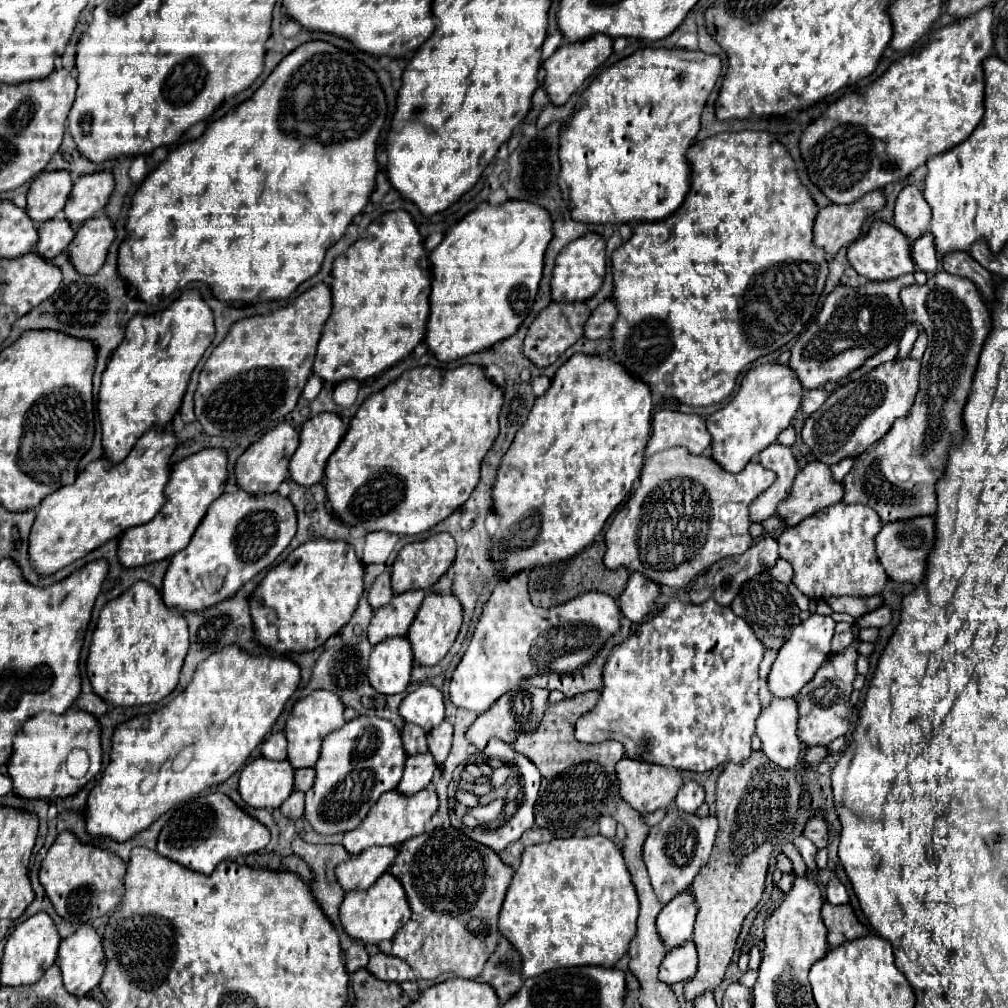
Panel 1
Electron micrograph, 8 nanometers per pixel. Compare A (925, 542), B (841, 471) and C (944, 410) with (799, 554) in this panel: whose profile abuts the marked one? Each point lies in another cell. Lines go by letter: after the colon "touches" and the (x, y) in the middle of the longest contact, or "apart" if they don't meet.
A: touches (876, 554)
B: apart
C: touches (866, 505)

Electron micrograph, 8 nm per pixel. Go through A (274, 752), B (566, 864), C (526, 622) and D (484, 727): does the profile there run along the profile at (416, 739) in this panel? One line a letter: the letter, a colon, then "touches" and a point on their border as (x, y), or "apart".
A: apart
B: apart
C: apart
D: apart

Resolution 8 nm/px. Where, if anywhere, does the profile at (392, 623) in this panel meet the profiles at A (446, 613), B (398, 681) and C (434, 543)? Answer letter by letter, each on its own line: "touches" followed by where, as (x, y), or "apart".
A: touches (416, 613)
B: touches (389, 637)
C: touches (411, 589)

